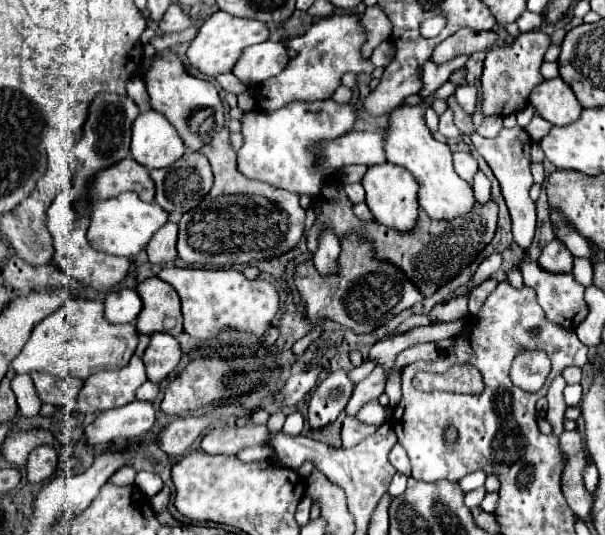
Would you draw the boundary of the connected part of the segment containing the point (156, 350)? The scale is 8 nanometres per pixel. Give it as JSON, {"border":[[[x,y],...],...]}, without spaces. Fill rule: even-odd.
{"border":[[[162,332],[150,336],[150,346],[142,356],[146,364],[148,380],[152,384],[162,384],[178,368],[180,358],[182,358],[182,350],[174,336],[166,336]]]}

